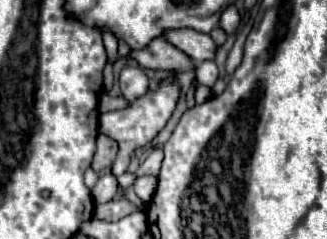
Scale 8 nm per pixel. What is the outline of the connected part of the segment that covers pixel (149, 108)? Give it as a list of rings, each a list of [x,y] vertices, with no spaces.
[[[164,78],[156,90],[148,90],[144,96],[136,98],[130,102],[130,106],[122,108],[122,110],[114,110],[114,112],[106,112],[100,116],[100,132],[110,136],[112,140],[118,142],[120,150],[118,150],[118,156],[112,164],[112,174],[114,176],[120,176],[126,172],[128,168],[128,160],[130,156],[134,154],[136,148],[142,148],[146,144],[150,144],[158,132],[166,126],[166,122],[170,120],[176,104],[178,104],[178,98],[182,94],[182,86],[176,78]]]

